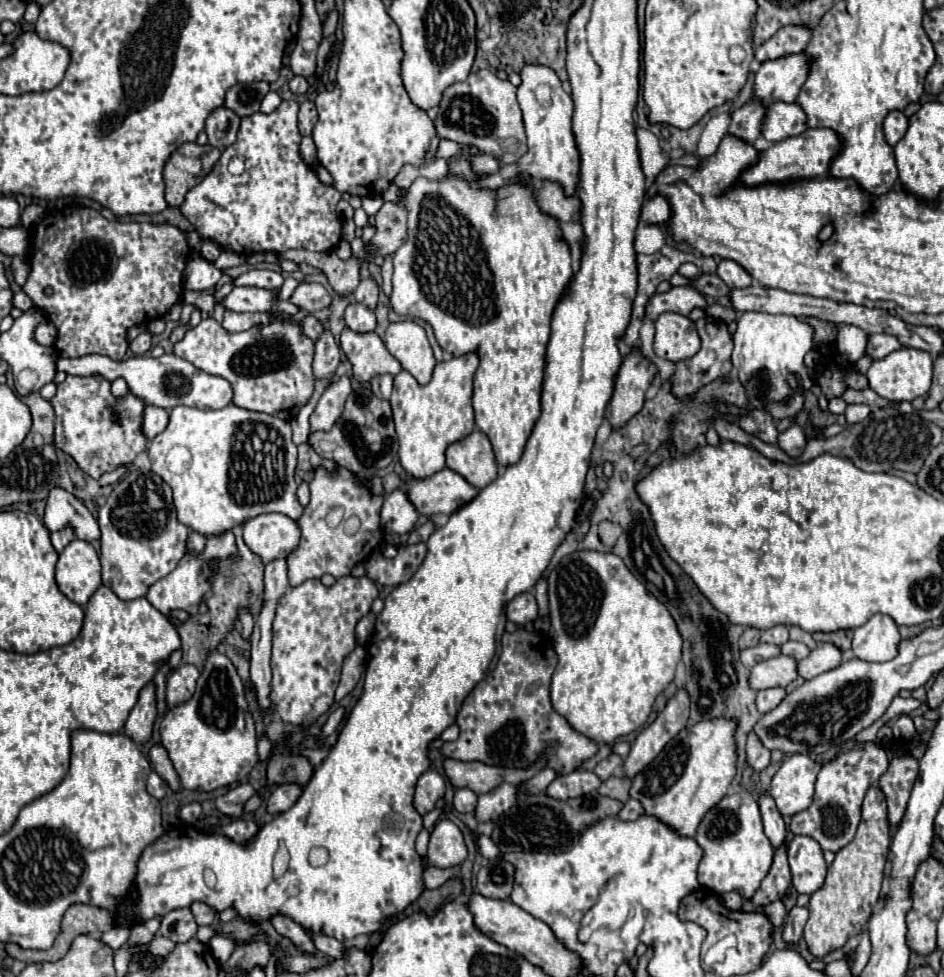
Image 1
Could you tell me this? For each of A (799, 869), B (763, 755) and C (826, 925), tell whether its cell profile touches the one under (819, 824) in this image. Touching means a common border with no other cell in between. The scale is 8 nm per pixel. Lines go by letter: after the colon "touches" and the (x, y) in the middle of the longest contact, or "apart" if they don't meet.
A: touches (812, 839)
B: apart
C: touches (860, 819)

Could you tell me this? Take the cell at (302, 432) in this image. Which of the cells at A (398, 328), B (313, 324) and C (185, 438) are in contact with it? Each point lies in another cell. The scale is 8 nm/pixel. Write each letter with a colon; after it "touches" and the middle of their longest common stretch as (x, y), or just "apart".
A: apart
B: apart
C: touches (291, 434)

